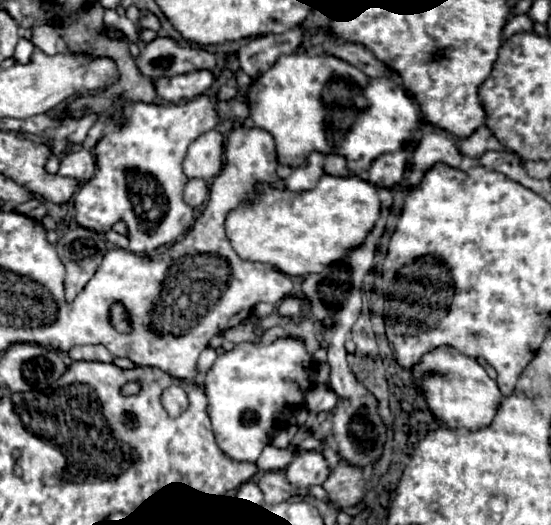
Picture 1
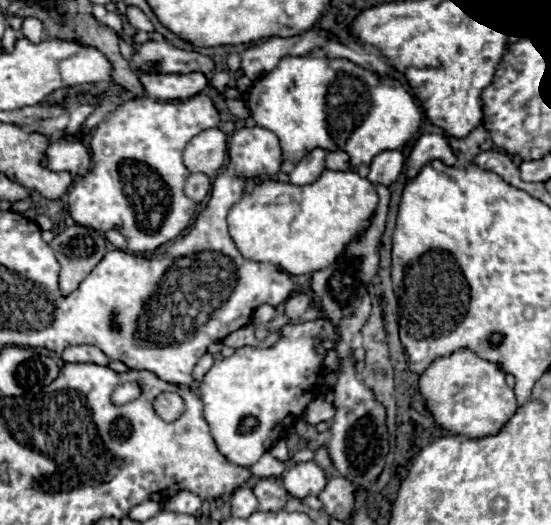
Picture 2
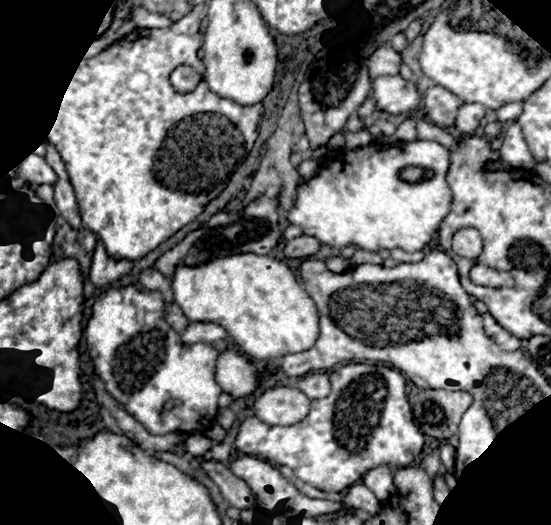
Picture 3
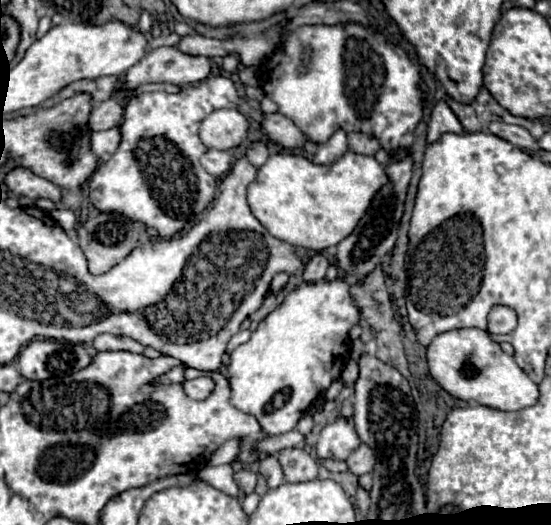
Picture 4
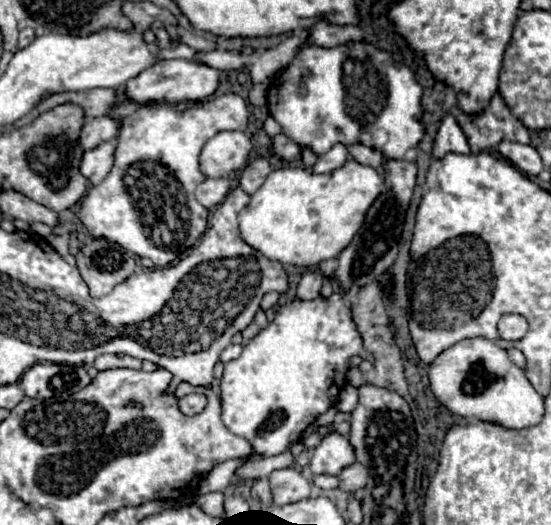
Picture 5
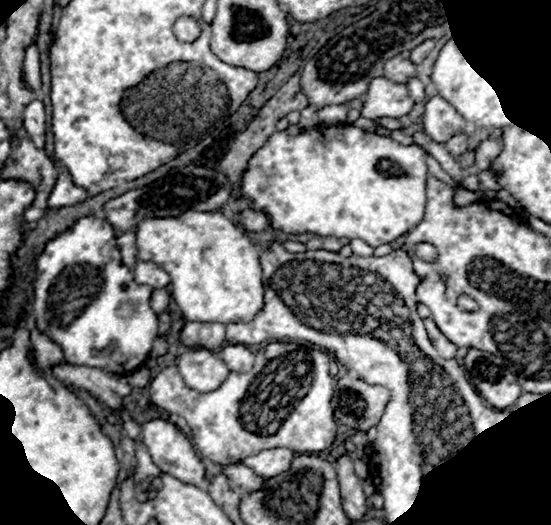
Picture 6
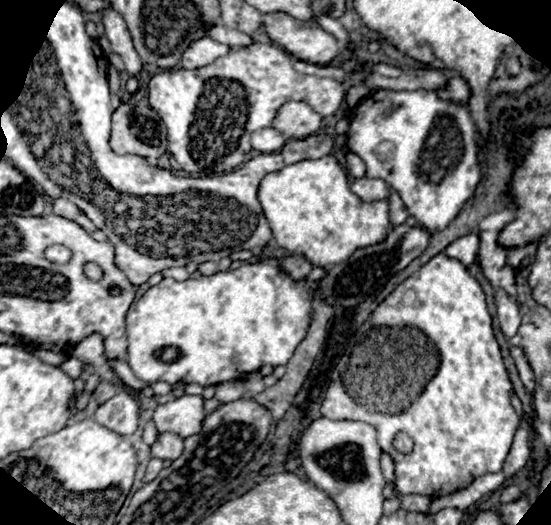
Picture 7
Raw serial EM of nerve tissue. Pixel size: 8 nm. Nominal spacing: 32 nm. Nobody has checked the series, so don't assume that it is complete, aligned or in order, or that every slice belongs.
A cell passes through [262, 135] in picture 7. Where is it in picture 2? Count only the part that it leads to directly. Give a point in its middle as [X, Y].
[197, 187]

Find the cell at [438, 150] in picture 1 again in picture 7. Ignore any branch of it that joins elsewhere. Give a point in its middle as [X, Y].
[464, 250]

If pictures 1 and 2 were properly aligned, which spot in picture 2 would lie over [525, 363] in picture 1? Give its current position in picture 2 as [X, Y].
[545, 368]

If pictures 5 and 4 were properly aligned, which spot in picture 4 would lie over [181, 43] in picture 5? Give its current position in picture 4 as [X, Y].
[172, 31]

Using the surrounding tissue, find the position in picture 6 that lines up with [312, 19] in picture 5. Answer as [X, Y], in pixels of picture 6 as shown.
[47, 376]

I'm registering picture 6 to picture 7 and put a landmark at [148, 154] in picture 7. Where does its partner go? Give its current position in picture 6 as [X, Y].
[354, 378]

